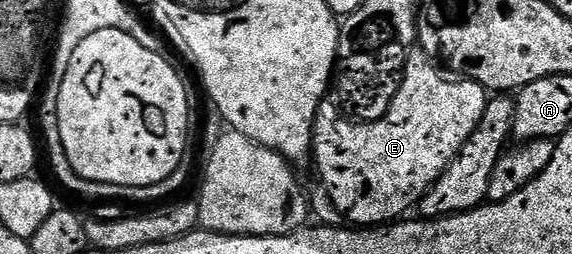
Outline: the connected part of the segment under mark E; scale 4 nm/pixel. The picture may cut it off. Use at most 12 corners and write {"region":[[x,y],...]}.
{"region":[[407,56],[386,117],[319,107],[332,205],[371,229],[447,172],[487,88]]}

